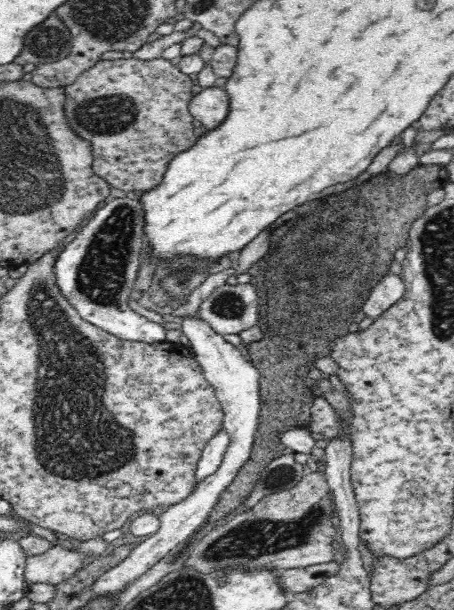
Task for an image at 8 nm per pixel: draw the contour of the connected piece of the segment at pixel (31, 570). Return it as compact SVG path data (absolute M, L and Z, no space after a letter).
M102 537L81 541L79 548L67 549L58 544L40 555L27 556L24 577L26 585L49 583L56 585L75 574L95 558L104 556L110 542Z

